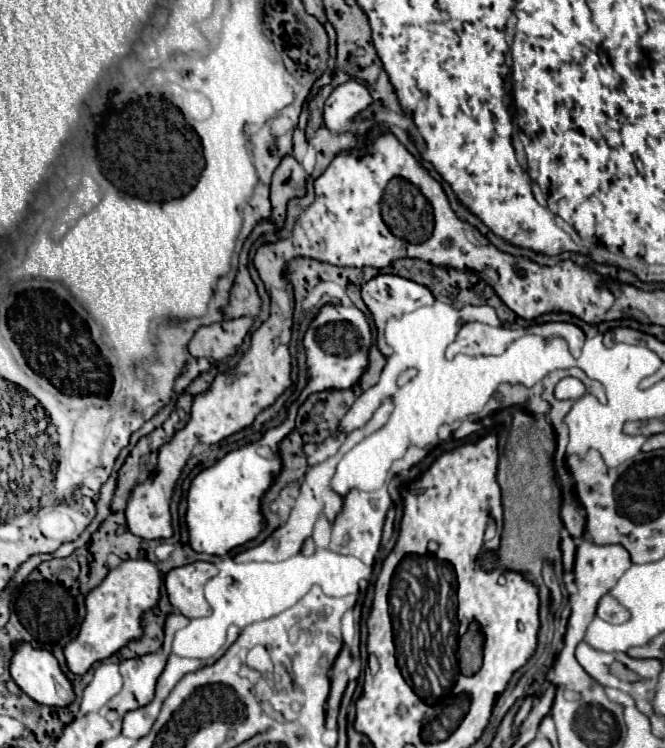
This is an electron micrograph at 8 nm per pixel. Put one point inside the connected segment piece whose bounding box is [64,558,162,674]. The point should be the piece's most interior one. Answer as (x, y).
(113, 609)

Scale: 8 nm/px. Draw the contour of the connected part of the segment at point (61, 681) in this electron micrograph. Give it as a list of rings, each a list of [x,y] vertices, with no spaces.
[[[18,642],[14,646],[14,654],[10,658],[10,674],[14,682],[38,704],[46,704],[52,708],[68,706],[74,700],[74,690],[68,678],[62,674],[58,660],[52,656],[52,652],[44,652],[40,648],[32,648],[28,642]]]

